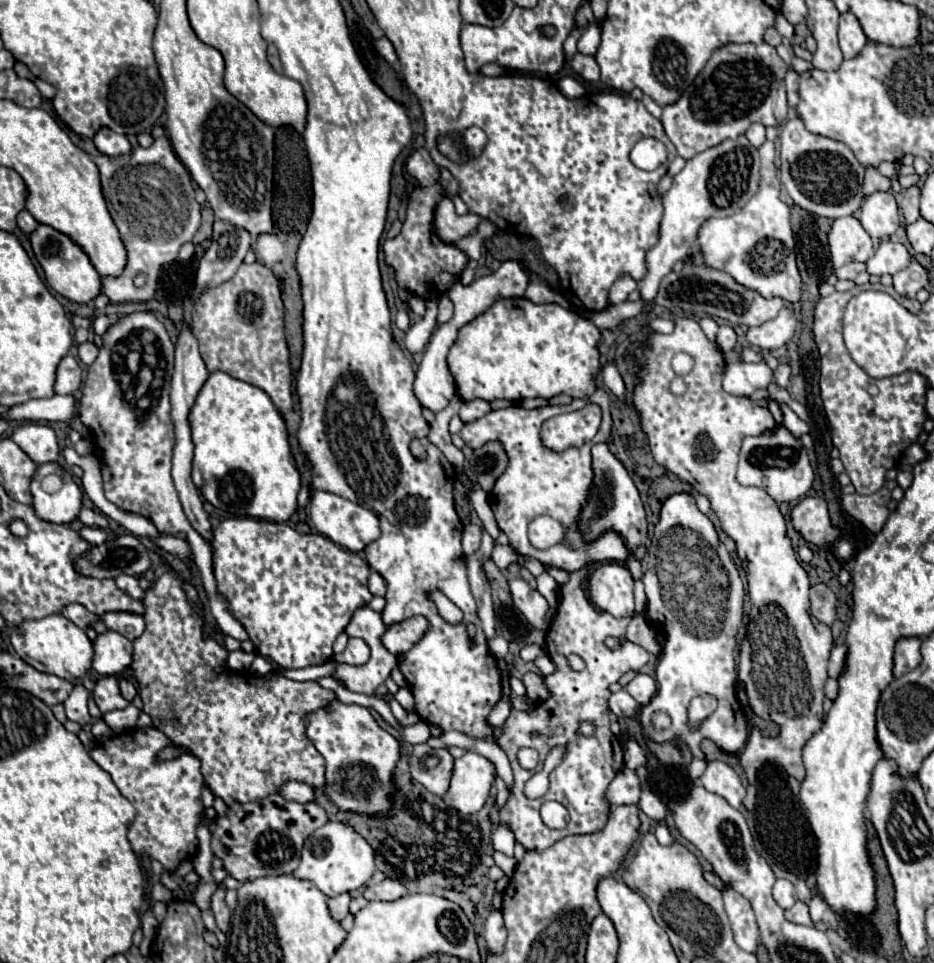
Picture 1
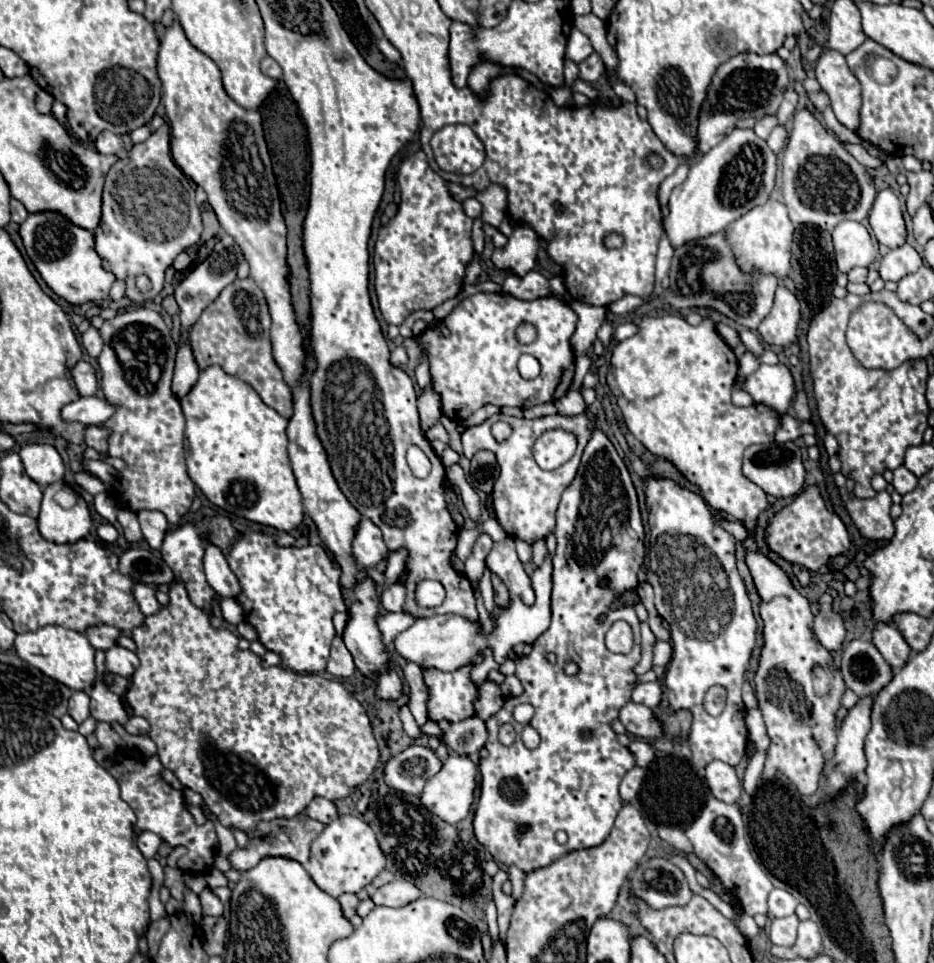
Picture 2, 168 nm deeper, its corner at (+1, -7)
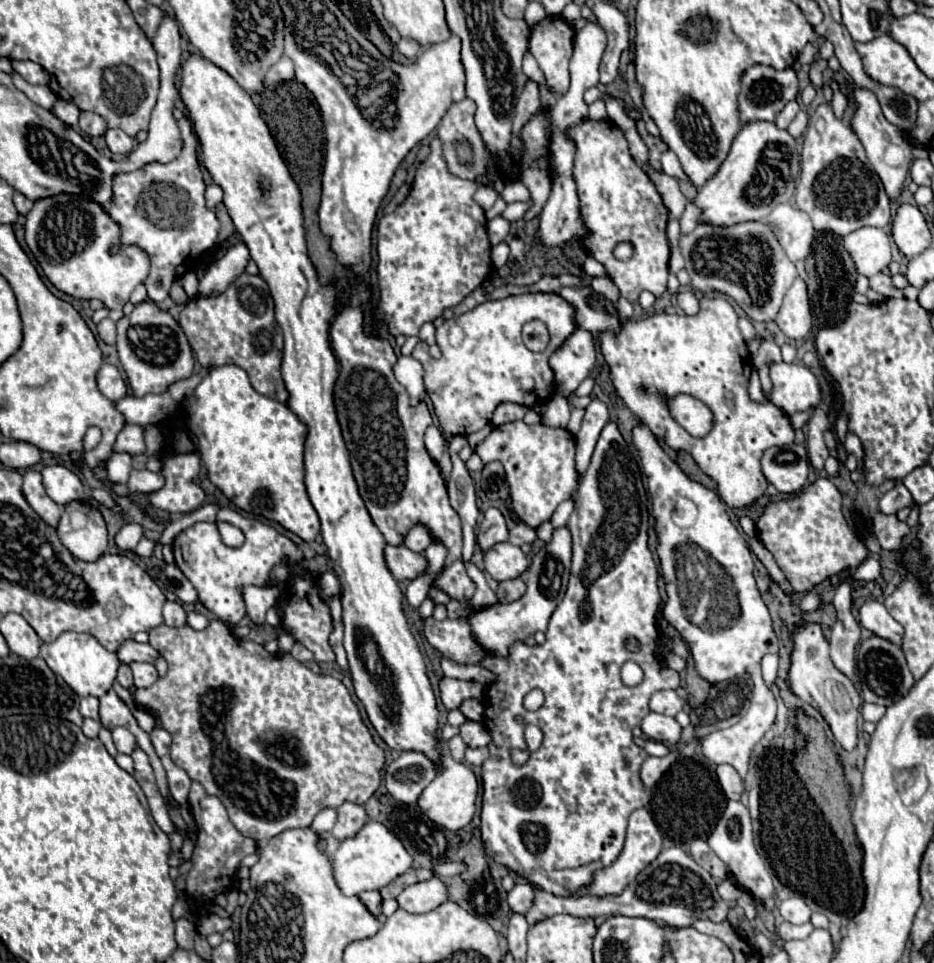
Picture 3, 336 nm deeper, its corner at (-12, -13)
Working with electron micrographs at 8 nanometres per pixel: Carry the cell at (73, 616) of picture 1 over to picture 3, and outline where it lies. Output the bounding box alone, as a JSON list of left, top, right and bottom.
[117,638,157,664]

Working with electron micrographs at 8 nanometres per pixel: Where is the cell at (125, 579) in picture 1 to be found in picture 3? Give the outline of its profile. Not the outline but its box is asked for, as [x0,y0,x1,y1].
[163,602,185,626]

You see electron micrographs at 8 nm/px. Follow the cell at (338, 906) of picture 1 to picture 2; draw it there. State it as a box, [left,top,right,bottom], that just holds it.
[338,894,360,918]

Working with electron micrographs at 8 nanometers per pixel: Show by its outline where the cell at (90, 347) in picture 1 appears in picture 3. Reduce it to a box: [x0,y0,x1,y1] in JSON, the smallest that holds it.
[97,318,115,346]

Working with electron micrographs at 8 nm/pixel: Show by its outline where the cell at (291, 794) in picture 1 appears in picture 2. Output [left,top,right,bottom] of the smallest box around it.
[306,798,338,824]

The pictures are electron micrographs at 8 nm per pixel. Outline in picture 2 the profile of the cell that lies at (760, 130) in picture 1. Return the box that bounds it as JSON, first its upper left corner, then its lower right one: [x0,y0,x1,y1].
[754,116,778,138]

